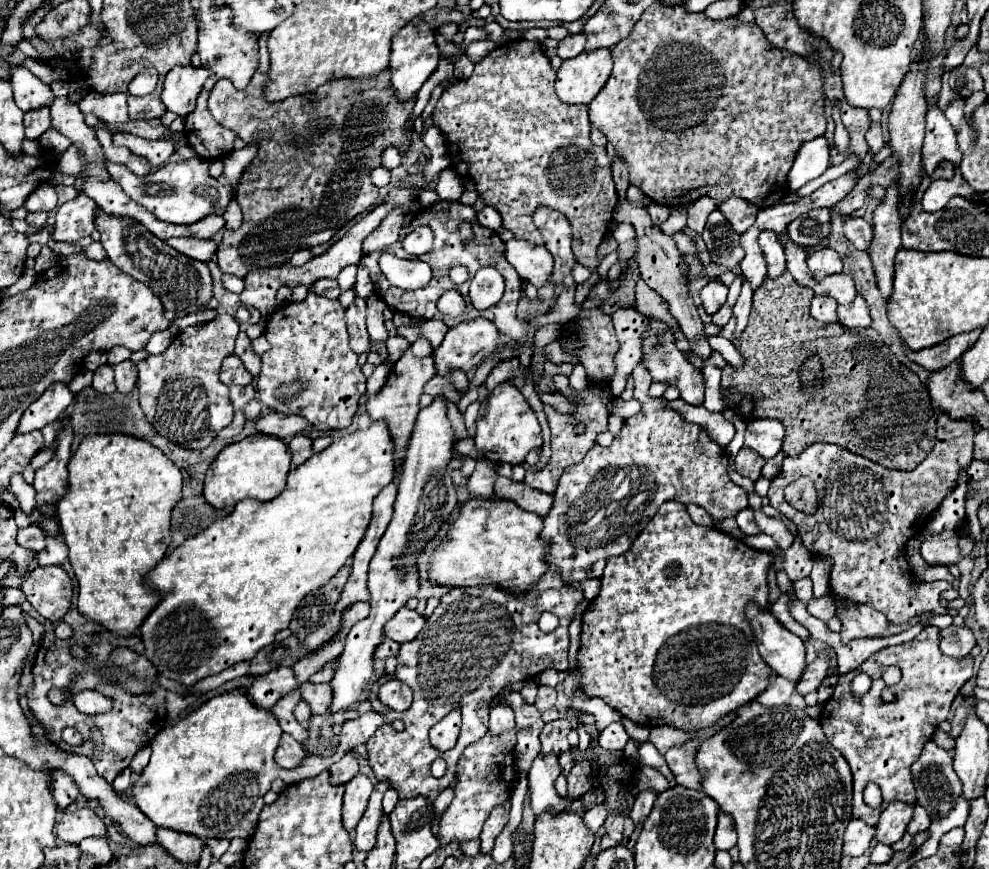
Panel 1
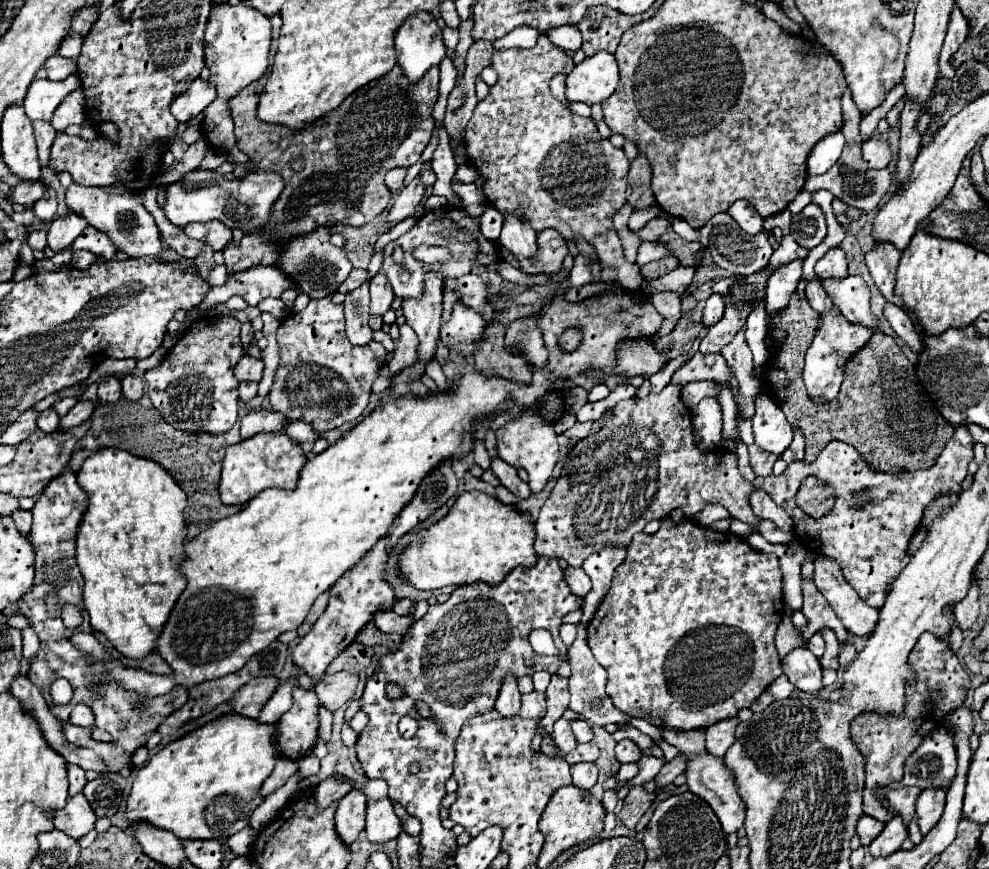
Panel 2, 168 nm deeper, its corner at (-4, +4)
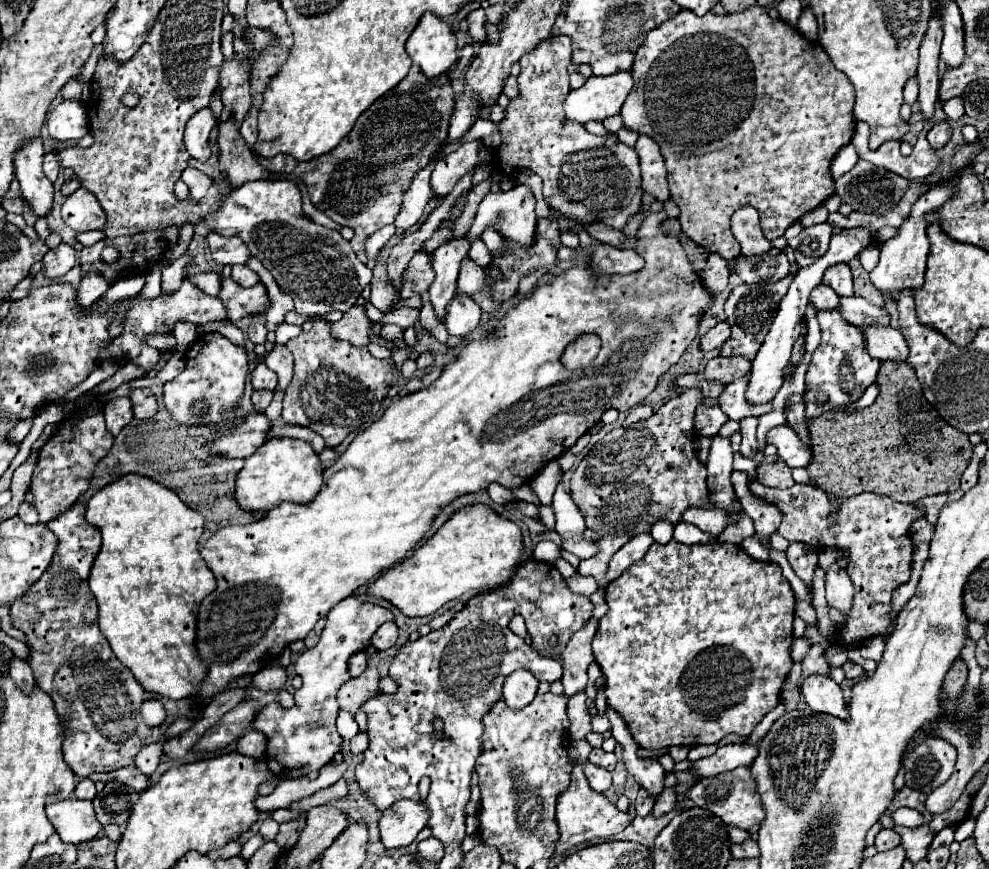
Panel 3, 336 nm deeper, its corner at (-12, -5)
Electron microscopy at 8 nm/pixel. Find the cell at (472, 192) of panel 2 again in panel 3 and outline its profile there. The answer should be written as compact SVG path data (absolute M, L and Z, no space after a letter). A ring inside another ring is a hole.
M516 185L514 189L510 189L506 193L504 191L488 193L480 201L478 213L474 217L474 223L472 223L466 239L474 241L476 237L480 237L480 233L484 233L488 227L492 227L502 237L520 243L524 249L530 249L536 243L536 225L538 225L538 217L534 213L534 195L530 193L530 189L526 185Z

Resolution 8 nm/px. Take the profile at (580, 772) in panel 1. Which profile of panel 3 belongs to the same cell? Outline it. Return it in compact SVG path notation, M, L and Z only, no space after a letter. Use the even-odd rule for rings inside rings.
M588 763L584 773L586 773L586 779L588 779L588 785L590 785L594 791L598 791L598 793L608 791L608 787L612 785L612 775L610 775L610 771L606 771L606 769L602 769L602 767L596 767L596 765Z

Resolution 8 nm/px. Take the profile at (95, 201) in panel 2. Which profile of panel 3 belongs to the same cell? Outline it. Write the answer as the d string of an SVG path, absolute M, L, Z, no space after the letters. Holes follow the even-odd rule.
M84 187L74 191L62 205L62 219L74 231L104 229L106 217L98 199Z

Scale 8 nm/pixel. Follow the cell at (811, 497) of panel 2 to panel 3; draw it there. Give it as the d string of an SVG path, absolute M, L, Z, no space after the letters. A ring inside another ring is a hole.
M884 361L880 365L876 385L878 397L870 407L846 413L822 413L808 421L814 457L806 469L810 473L810 481L828 495L832 513L838 511L842 499L850 499L864 491L882 493L900 503L916 503L918 499L938 493L954 493L960 489L960 477L970 463L972 445L968 435L948 427L944 419L940 421L938 411L922 395L918 377L908 361Z

